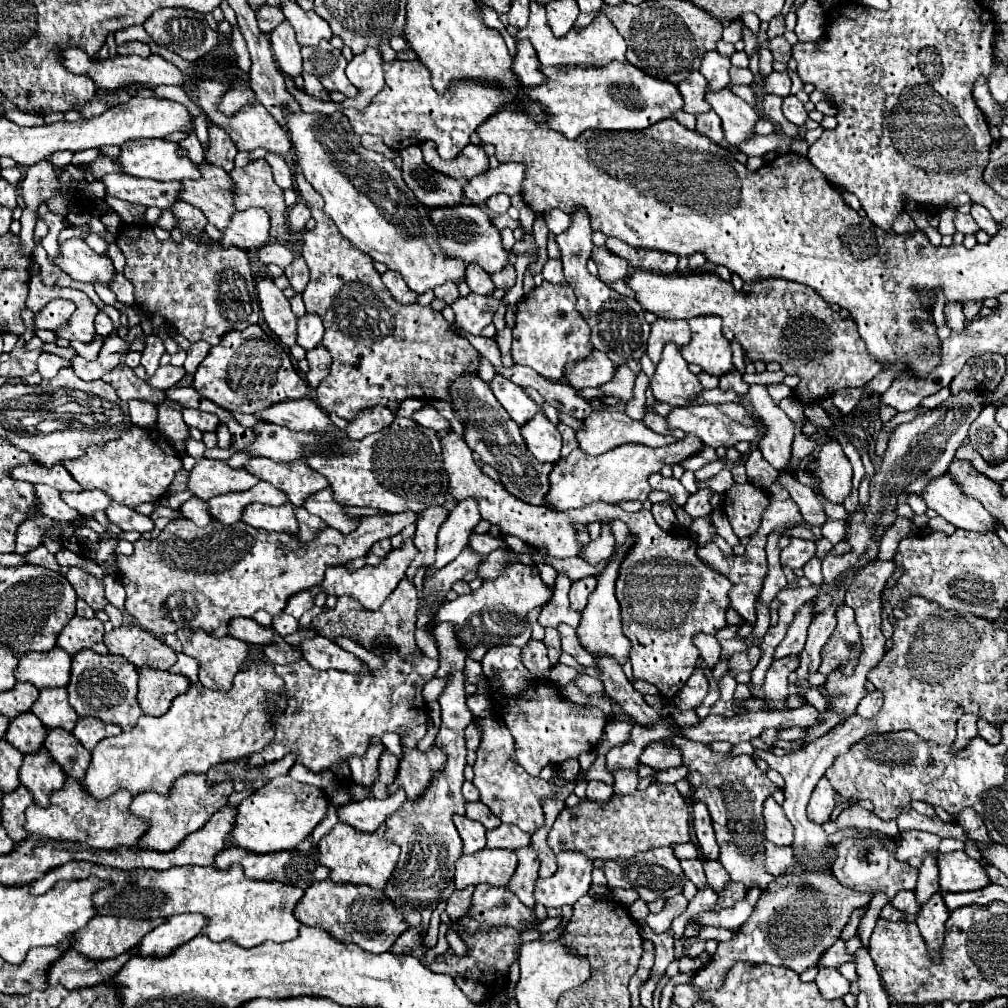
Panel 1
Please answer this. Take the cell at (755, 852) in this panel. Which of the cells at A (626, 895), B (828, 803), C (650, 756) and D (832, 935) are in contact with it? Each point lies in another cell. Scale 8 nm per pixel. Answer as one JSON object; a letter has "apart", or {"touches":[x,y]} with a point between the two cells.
{"A":"apart","B":"apart","C":{"touches":[677,748]},"D":{"touches":[769,883]}}

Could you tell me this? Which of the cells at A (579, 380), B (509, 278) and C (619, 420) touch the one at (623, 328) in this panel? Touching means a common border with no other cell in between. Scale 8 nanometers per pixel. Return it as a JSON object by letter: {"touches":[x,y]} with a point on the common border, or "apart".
{"A":{"touches":[606,356]},"B":"apart","C":"apart"}

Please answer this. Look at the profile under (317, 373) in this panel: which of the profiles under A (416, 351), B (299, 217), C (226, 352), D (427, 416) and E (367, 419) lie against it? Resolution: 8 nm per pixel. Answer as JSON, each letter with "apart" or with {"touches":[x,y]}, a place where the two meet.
{"A":{"touches":[329,365]},"B":"apart","C":{"touches":[306,382]},"D":"apart","E":"apart"}

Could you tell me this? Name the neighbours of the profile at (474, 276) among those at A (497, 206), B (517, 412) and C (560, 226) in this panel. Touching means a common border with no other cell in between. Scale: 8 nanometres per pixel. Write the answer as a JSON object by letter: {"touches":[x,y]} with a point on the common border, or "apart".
{"A":"apart","B":"apart","C":"apart"}

